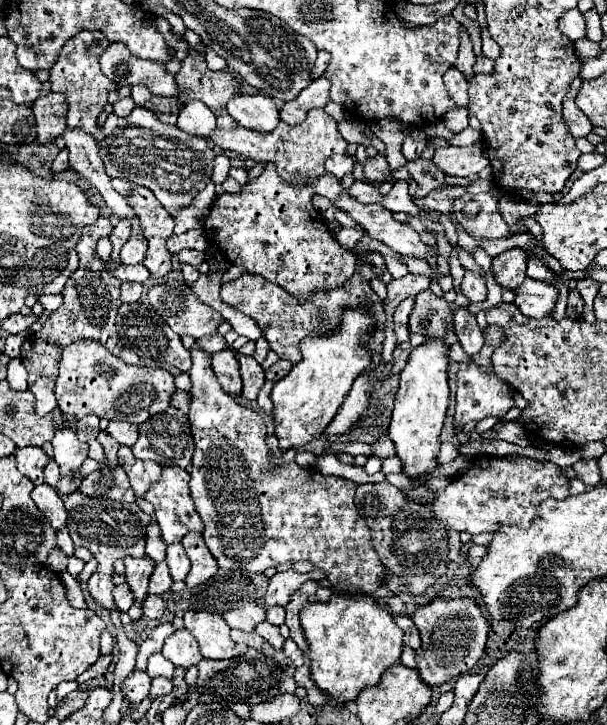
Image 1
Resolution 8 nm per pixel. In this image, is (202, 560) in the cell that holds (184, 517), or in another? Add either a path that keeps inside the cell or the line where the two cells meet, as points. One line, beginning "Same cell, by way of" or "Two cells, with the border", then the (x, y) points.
Two cells, with the border (181, 542), (185, 538), (185, 535), (188, 535), (189, 533), (197, 532), (202, 534)

